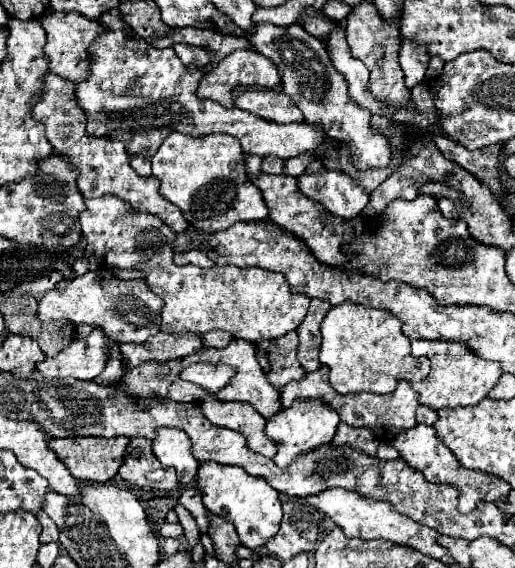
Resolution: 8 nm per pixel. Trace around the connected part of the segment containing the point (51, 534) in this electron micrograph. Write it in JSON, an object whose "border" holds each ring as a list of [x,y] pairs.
{"border":[[[38,511],[36,513],[40,525],[42,525],[42,533],[40,533],[40,541],[42,543],[50,543],[50,541],[58,541],[58,527],[56,523],[44,513],[44,511]]]}

